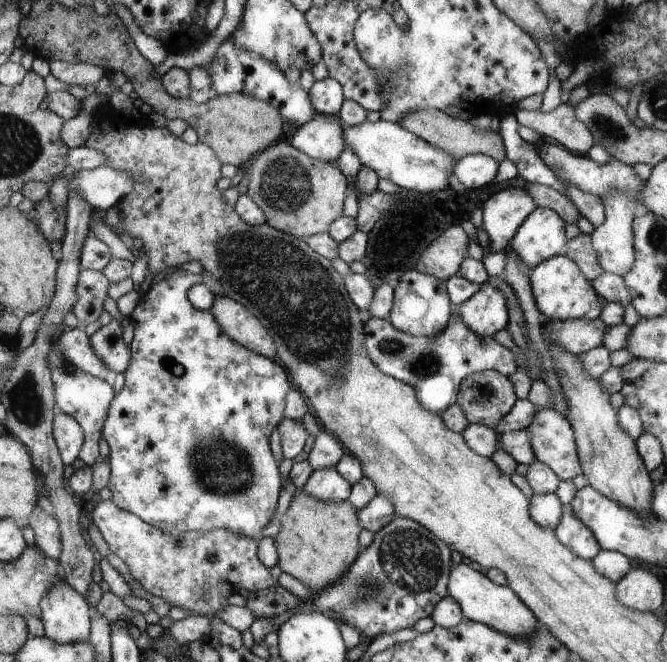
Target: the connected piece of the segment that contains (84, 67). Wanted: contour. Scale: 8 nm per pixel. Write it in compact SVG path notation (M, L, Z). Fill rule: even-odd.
M52 60L49 61L49 67L50 74L57 80L76 85L79 89L83 89L88 84L97 84L106 76L105 70L93 64L70 64L65 60Z

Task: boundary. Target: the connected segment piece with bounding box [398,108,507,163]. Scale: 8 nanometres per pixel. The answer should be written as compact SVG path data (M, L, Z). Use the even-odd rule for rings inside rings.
M418 108L416 112L406 114L398 124L401 124L402 128L405 128L408 132L413 132L416 136L422 137L422 140L429 141L430 144L450 152L456 158L474 154L488 155L500 163L507 157L502 142L503 138L499 133L492 134L492 132L475 128L470 124L470 121L454 119L440 109Z

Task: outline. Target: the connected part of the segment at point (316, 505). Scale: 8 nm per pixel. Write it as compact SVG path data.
M298 489L284 514L280 531L274 538L279 558L277 565L283 573L294 576L308 589L322 592L340 580L342 574L358 559L360 530L362 528L358 526L356 510L348 499L324 502Z

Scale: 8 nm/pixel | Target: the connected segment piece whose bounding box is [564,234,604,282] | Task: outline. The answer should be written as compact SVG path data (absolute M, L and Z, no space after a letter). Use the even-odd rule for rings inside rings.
M580 235L572 240L567 241L564 254L576 262L576 266L580 268L580 272L588 278L590 282L594 278L598 278L600 274L604 274L604 270L598 264L598 256L592 250L592 242L589 235Z

